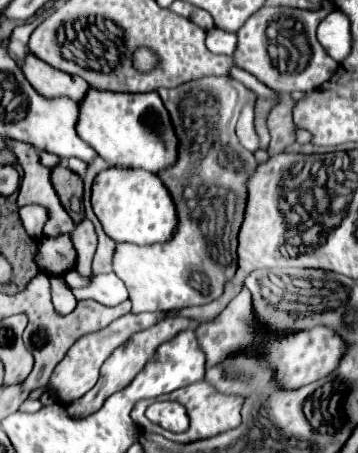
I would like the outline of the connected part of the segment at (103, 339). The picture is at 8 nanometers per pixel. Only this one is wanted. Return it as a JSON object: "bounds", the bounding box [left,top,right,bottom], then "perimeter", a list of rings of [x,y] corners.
{"bounds":[50,313,158,405],"perimeter":[[[128,313],[128,315],[122,315],[120,319],[112,321],[112,323],[110,323],[108,327],[104,327],[102,331],[98,331],[98,333],[88,333],[88,335],[84,335],[82,339],[78,339],[78,343],[70,347],[70,351],[68,351],[66,357],[56,365],[56,369],[52,371],[52,377],[50,377],[50,389],[56,393],[58,403],[70,405],[70,403],[74,403],[76,399],[84,397],[84,395],[96,385],[98,369],[100,369],[100,365],[110,357],[110,353],[112,353],[116,347],[124,345],[124,343],[130,339],[130,335],[152,327],[156,321],[158,321],[158,315],[156,315],[156,313],[138,313],[138,315]]]}

